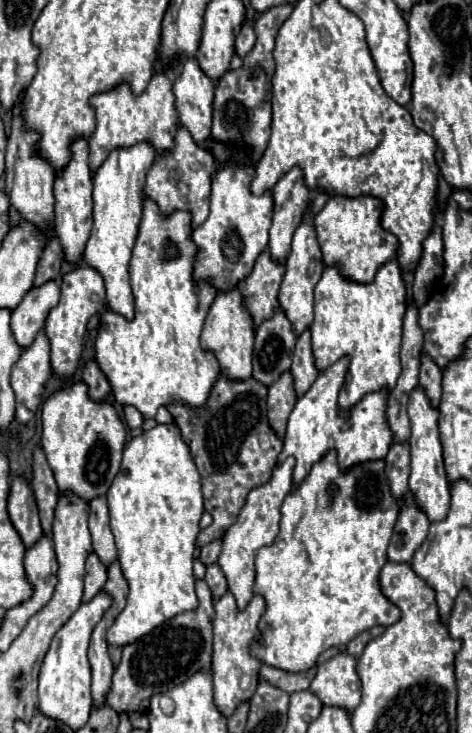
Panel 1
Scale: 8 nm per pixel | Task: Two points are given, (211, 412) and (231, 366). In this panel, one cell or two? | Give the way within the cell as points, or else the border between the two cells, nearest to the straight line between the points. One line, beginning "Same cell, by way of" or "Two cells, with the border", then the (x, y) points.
Two cells, with the border (220, 375), (223, 378), (229, 379), (231, 382), (244, 382), (245, 380), (250, 379), (250, 377), (252, 376)

